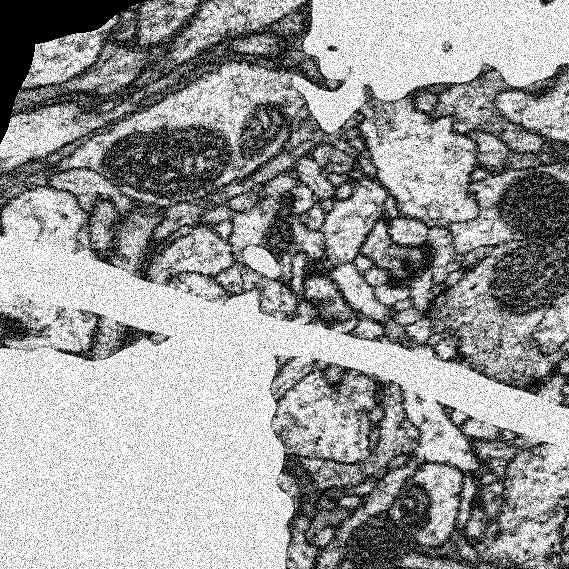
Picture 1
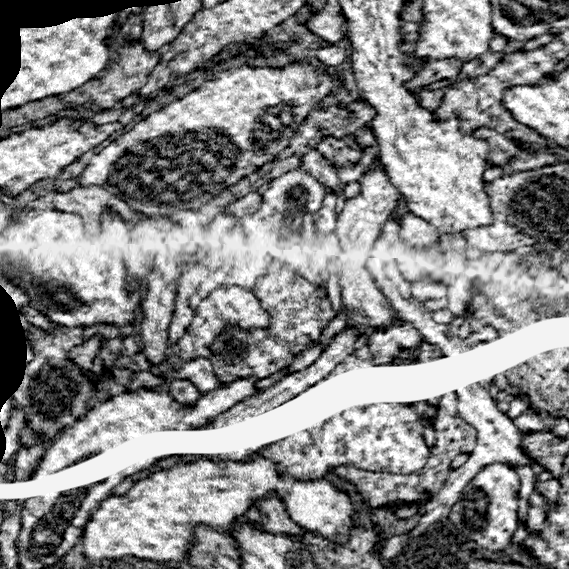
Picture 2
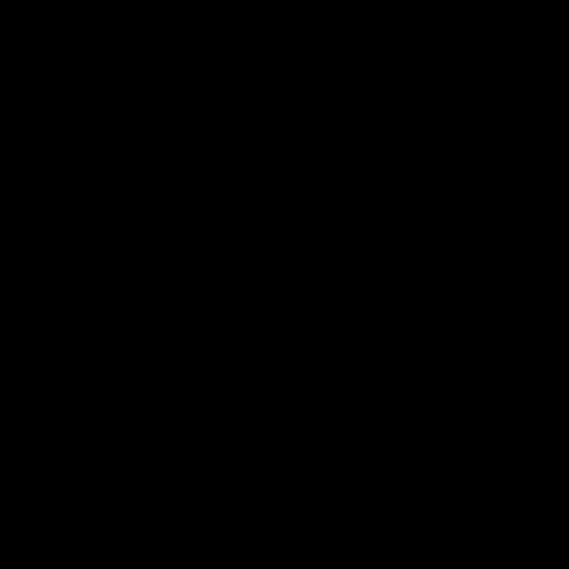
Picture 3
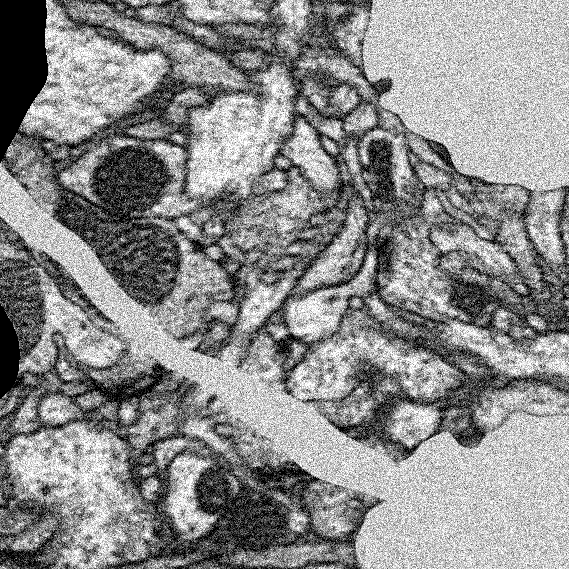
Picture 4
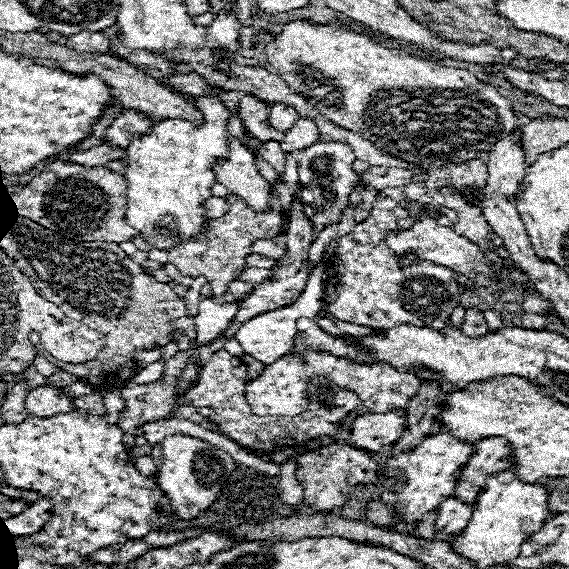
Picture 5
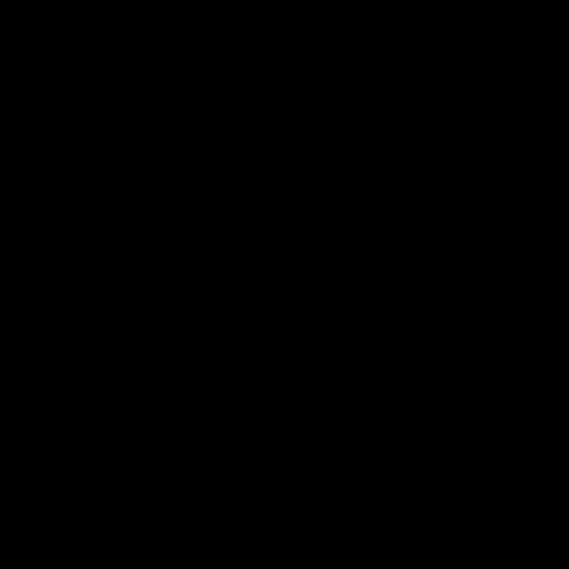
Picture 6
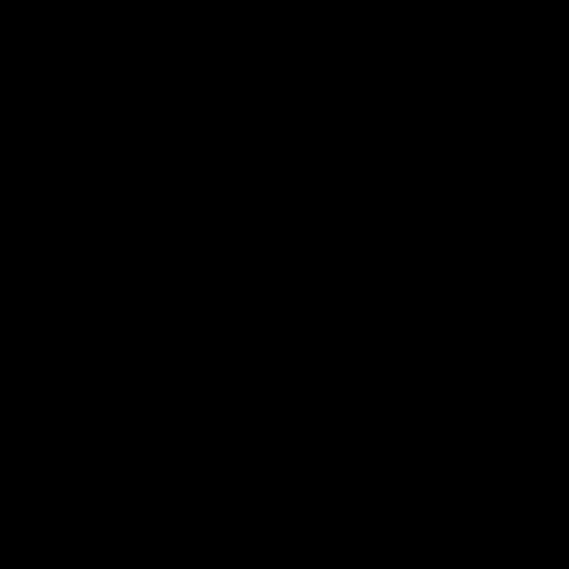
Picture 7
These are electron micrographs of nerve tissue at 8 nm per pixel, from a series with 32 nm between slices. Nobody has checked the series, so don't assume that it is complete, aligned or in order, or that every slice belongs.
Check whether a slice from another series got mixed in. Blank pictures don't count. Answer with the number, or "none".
none

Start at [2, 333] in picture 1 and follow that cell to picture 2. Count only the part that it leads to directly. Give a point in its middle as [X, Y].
[74, 268]

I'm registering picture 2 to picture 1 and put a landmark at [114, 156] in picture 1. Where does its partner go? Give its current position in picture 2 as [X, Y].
[122, 170]

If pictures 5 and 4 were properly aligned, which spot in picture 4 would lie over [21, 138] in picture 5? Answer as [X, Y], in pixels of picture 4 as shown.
[79, 109]

